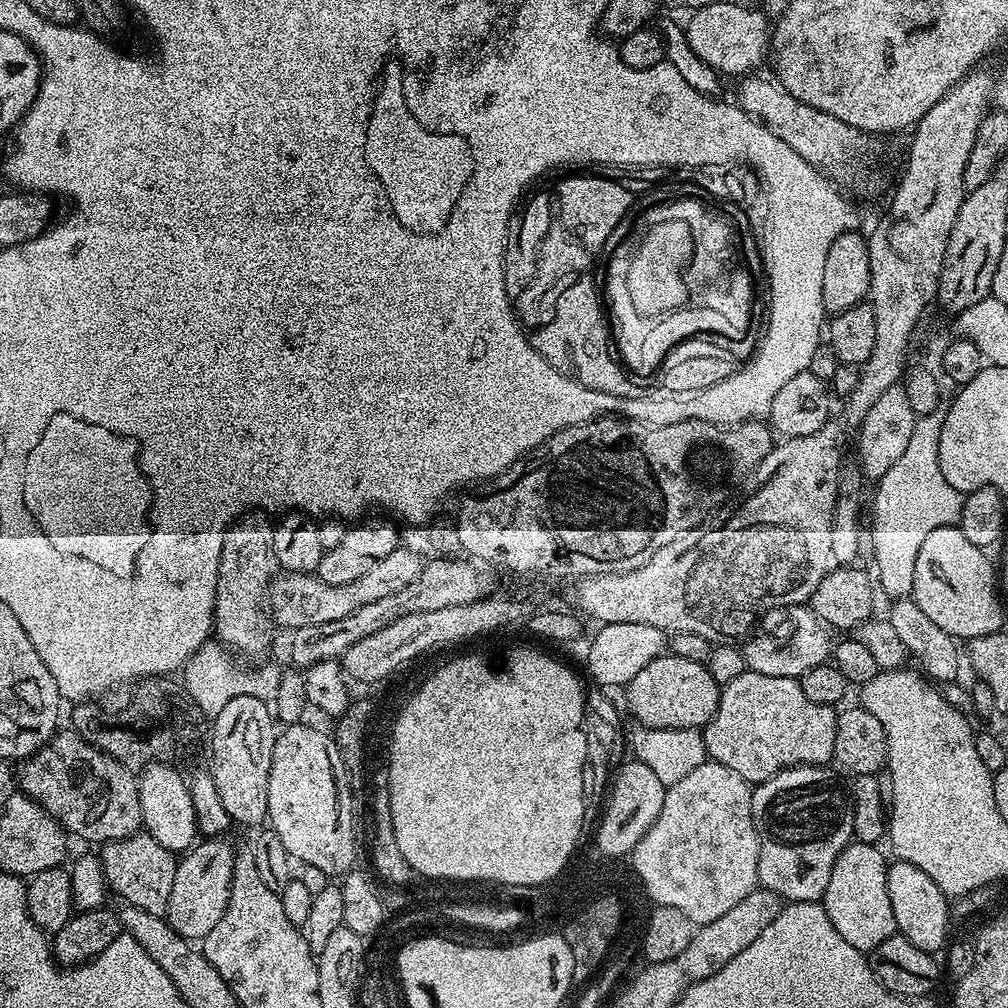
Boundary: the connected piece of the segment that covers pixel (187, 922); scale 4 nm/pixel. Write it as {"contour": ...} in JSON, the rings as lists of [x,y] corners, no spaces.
{"contour":[[[228,838],[201,839],[179,857],[166,913],[168,924],[176,932],[209,932],[218,926],[218,918],[226,914],[237,849],[232,848],[231,842],[224,839]]]}

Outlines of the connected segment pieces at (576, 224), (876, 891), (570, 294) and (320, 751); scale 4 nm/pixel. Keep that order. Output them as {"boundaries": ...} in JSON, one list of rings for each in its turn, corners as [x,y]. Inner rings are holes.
{"boundaries":[[[[570,176],[562,179],[554,191],[554,206],[559,225],[567,229],[589,255],[597,253],[611,241],[620,222],[634,206],[631,192],[622,184],[600,176]]],[[[853,842],[838,854],[830,874],[830,886],[826,886],[822,901],[834,930],[850,942],[858,951],[871,953],[886,938],[897,935],[893,907],[887,890],[889,861],[879,852],[876,844]]],[[[588,274],[581,275],[571,281],[573,284],[569,288],[559,289],[560,297],[556,300],[552,317],[549,320],[547,317],[531,333],[530,343],[551,368],[557,368],[570,379],[611,396],[631,398],[637,395],[638,390],[629,382],[627,374],[612,357],[602,296],[598,291],[597,281],[595,284],[590,277]]],[[[308,722],[298,724],[289,724],[277,735],[276,745],[274,746],[274,758],[270,762],[270,786],[268,787],[268,818],[267,823],[270,825],[271,831],[278,834],[278,838],[282,838],[282,846],[286,846],[286,850],[292,856],[293,861],[300,864],[309,864],[310,866],[318,866],[318,870],[322,870],[330,878],[340,878],[345,874],[353,871],[356,860],[356,816],[352,813],[352,795],[354,789],[350,783],[350,777],[344,763],[340,757],[340,751],[336,745],[335,739],[331,735],[328,736],[320,728],[311,728]]]]}

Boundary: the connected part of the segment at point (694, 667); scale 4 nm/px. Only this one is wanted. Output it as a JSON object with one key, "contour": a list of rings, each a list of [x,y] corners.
{"contour":[[[665,654],[654,658],[626,685],[628,708],[645,728],[695,728],[703,729],[718,710],[721,685],[711,676],[704,664],[690,662],[690,658],[678,658]]]}

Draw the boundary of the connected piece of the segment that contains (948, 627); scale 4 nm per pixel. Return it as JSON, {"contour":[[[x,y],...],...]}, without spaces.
{"contour":[[[942,526],[930,533],[918,550],[918,562],[914,562],[914,586],[910,597],[941,630],[946,630],[957,641],[971,642],[974,638],[1001,631],[1004,625],[1004,608],[1000,605],[1001,593],[998,591],[998,572],[988,561],[989,553],[974,546],[966,539],[959,526]]]}

